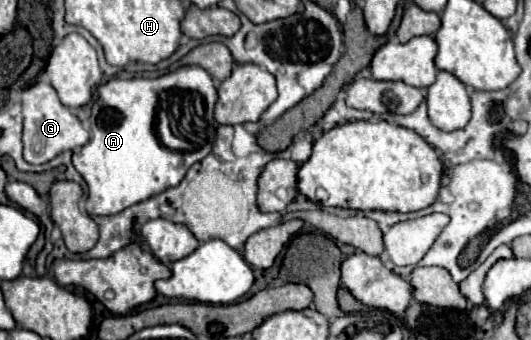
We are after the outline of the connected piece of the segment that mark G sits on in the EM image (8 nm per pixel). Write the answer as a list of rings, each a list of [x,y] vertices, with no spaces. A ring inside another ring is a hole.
[[[38,80],[34,86],[22,92],[22,116],[24,116],[24,160],[30,164],[44,164],[58,154],[84,146],[90,138],[88,130],[82,128],[80,120],[58,100],[52,84],[48,80]]]

